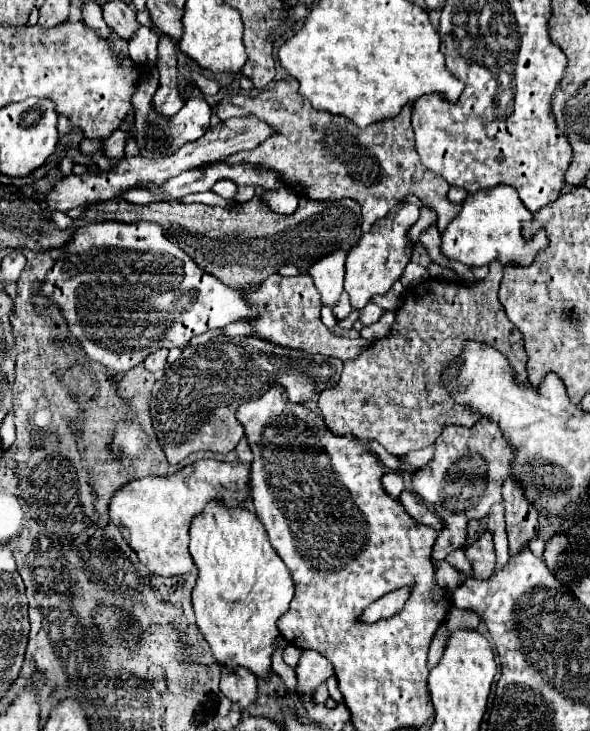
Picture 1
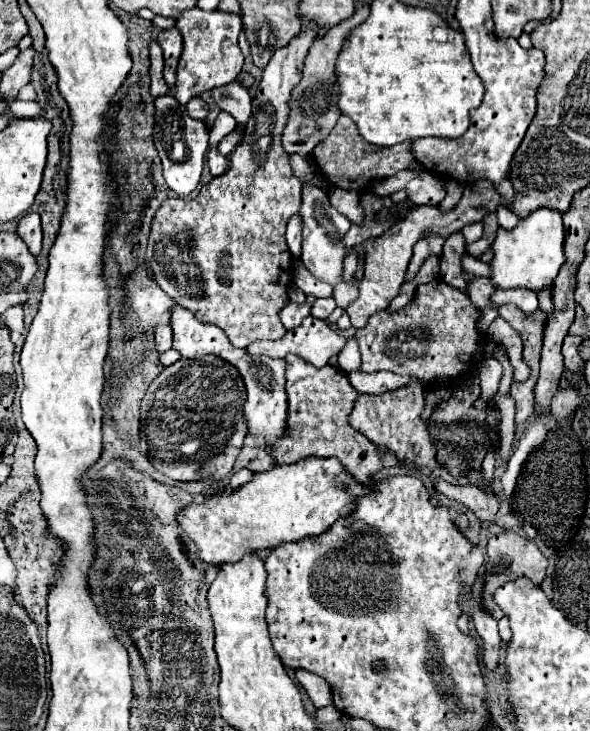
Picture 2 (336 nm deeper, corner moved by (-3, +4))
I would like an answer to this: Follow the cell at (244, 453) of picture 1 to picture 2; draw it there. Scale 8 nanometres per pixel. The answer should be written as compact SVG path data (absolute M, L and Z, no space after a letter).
M242 469L242 471L238 471L238 473L234 473L232 477L230 477L230 489L240 489L242 485L246 485L248 481L252 479L252 471L248 471L248 469Z

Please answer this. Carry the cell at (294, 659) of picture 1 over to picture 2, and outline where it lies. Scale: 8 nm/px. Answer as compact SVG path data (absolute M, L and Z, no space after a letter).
M298 669L296 677L298 677L300 685L306 689L308 697L312 699L312 703L318 709L332 705L332 693L330 693L330 685L328 685L326 679L322 679L318 675L312 675L310 671L304 671L304 669Z

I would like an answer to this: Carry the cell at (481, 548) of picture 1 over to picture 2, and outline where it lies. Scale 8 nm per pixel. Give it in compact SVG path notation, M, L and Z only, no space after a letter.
M504 531L496 537L490 537L488 541L488 559L484 563L484 593L482 593L482 603L486 607L486 611L494 617L502 617L504 613L496 609L494 601L492 601L492 593L506 581L516 579L516 577L528 577L532 583L542 585L542 581L546 579L546 567L548 567L548 559L542 555L542 551L534 545L534 541L520 537L518 533L512 531Z

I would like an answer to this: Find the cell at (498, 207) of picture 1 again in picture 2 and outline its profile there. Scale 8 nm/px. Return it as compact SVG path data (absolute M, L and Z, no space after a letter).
M542 207L534 211L530 217L520 219L514 231L498 229L498 235L492 243L494 261L492 267L492 283L500 289L530 289L538 295L538 303L546 315L552 313L550 289L552 283L566 263L564 255L564 225L562 215L554 209Z

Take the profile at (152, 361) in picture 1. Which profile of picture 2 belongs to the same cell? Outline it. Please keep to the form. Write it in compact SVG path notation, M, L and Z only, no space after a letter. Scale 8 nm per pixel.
M168 325L156 327L156 331L154 331L154 343L156 343L156 351L158 353L168 351L172 347L172 329Z

